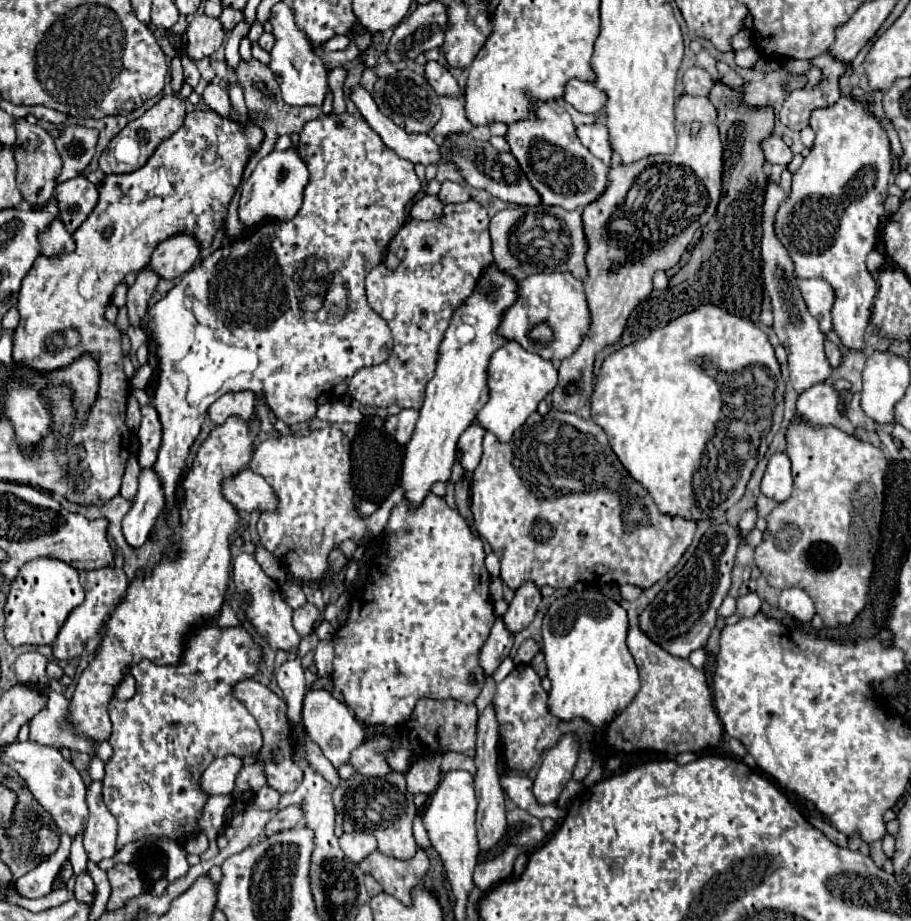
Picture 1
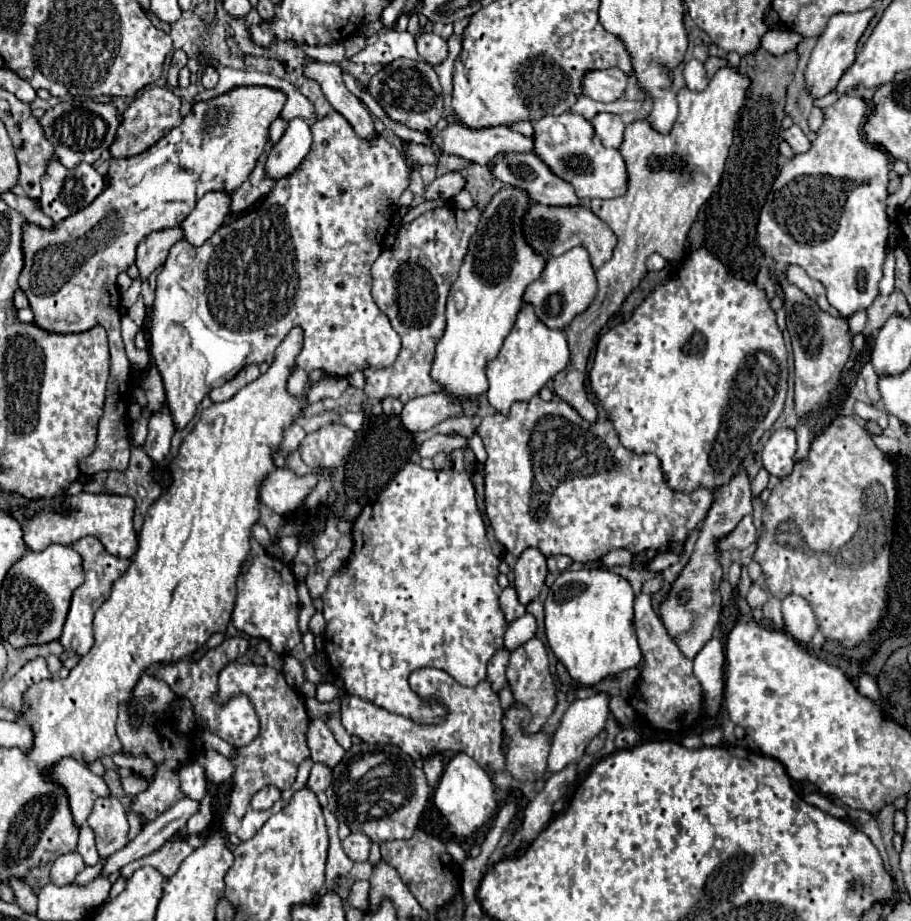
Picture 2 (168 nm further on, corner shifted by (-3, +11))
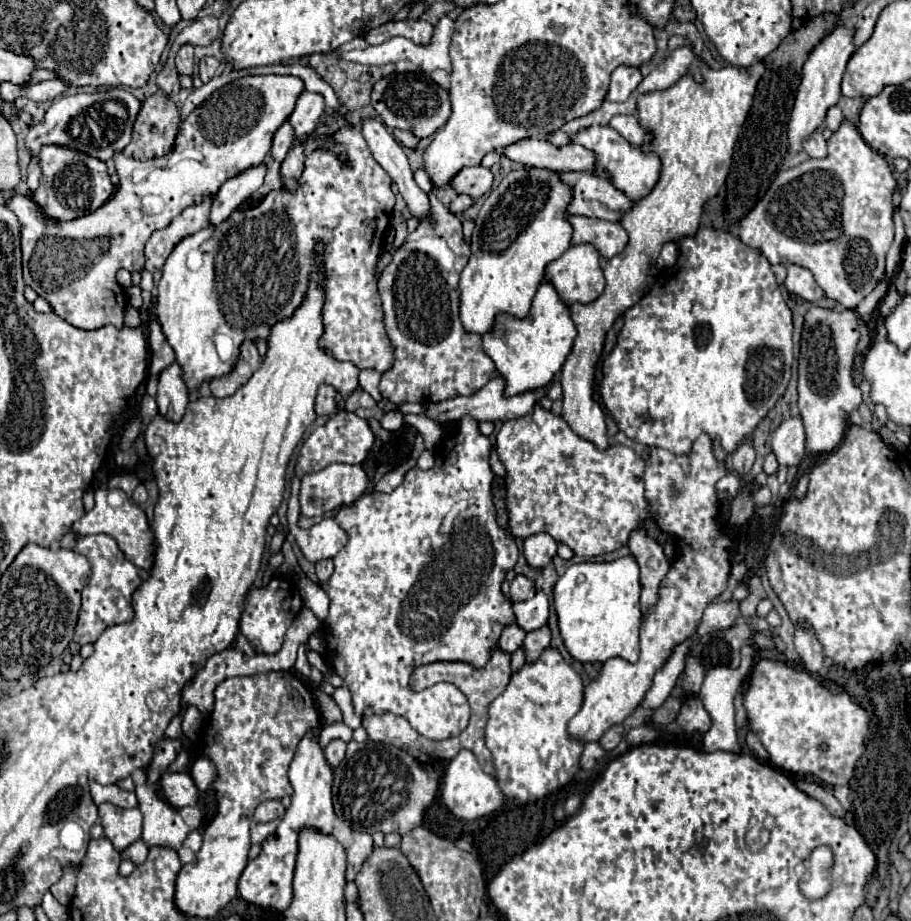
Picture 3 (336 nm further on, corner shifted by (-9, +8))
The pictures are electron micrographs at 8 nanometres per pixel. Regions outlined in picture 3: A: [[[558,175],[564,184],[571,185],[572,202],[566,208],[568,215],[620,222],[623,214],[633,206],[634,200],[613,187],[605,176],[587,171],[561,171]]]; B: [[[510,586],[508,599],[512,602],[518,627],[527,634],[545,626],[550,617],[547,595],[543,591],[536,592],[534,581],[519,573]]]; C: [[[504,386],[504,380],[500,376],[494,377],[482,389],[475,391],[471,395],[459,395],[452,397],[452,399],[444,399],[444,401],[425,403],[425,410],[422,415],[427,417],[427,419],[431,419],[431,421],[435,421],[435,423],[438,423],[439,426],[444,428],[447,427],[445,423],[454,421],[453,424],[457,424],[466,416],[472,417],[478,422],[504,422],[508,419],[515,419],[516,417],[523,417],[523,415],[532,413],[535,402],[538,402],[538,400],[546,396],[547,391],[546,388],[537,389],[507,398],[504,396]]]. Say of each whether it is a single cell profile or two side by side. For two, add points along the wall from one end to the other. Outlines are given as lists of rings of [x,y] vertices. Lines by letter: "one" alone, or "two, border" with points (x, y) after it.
A: one
B: two, border (536, 592), (527, 600), (512, 603)
C: one

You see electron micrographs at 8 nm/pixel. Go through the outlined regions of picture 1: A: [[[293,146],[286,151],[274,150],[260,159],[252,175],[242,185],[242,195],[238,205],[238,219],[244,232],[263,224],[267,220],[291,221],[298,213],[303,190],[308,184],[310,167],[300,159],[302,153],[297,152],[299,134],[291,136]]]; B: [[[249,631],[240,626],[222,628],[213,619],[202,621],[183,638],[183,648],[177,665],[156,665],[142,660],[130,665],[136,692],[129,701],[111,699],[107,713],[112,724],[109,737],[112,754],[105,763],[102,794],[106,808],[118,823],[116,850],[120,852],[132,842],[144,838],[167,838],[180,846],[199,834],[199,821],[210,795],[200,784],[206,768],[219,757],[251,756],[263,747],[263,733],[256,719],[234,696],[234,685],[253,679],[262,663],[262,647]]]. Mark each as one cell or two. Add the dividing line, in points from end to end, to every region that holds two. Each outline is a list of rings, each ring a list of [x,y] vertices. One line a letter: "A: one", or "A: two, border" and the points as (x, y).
A: one
B: one

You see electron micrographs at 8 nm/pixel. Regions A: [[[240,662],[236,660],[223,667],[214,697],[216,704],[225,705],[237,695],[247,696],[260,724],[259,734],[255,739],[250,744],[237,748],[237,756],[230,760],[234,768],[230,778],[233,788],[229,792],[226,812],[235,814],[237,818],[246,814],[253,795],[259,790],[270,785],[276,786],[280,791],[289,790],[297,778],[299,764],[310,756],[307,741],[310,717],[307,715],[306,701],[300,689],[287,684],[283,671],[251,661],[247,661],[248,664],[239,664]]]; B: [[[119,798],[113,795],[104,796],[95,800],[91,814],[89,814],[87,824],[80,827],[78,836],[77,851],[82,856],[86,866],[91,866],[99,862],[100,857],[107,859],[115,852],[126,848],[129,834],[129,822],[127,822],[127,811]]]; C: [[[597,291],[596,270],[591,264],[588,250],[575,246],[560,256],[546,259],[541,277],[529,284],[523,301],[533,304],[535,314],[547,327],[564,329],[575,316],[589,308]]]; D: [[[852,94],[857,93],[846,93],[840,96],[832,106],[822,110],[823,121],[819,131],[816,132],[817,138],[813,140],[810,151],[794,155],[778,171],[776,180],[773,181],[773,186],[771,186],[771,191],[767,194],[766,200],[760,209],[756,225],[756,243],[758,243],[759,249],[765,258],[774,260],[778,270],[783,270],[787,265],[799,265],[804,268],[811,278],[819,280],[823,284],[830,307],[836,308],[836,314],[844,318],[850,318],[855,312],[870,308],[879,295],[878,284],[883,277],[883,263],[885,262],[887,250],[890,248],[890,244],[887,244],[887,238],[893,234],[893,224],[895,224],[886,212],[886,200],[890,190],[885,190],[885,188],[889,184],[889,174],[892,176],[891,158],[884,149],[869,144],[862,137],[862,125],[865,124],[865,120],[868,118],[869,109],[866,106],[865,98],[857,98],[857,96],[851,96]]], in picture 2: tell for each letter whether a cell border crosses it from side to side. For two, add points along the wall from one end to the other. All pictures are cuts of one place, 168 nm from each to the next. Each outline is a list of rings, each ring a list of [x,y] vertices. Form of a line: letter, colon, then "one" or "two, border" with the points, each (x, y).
A: one
B: two, border (87, 823), (94, 834), (96, 852), (100, 856)
C: one
D: one

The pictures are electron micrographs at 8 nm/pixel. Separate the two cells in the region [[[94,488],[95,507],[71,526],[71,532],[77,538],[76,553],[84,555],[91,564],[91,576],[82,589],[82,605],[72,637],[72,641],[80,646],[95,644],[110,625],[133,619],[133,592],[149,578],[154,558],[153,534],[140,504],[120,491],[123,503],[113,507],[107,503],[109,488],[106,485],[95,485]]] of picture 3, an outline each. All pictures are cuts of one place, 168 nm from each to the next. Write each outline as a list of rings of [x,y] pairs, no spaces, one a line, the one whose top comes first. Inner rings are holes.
[[[95,485],[94,488],[96,491],[94,493],[95,507],[91,511],[85,512],[83,518],[73,523],[71,532],[74,533],[76,538],[96,534],[110,535],[115,539],[126,559],[129,559],[136,567],[150,571],[151,566],[153,566],[152,558],[154,558],[154,538],[152,532],[150,532],[149,520],[140,509],[140,504],[120,491],[120,495],[123,496],[123,503],[113,507],[113,505],[107,503],[109,488],[106,485]]]
[[[96,534],[77,538],[76,553],[84,555],[91,564],[91,576],[82,589],[82,605],[78,614],[72,641],[77,645],[95,644],[101,633],[118,623],[131,621],[134,616],[132,595],[140,583],[149,578],[149,571],[136,567],[121,552],[110,535]]]

